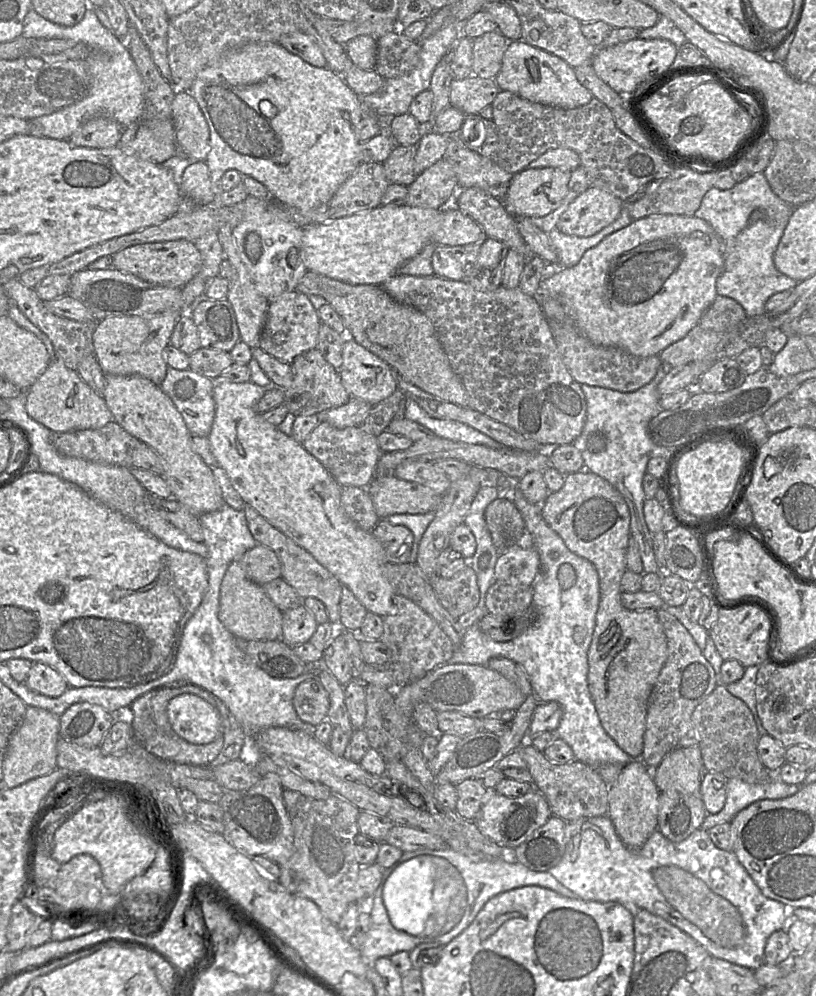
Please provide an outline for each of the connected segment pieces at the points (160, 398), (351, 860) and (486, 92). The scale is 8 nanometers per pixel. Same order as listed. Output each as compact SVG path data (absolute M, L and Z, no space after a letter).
M105 375L103 398L113 414L113 420L161 457L164 466L162 477L169 485L172 497L182 503L191 514L199 517L226 504L211 467L194 451L192 434L160 386L139 375Z
M284 789L283 800L294 830L294 852L289 860L279 865L277 881L289 893L312 900L322 914L337 925L350 904L362 902L357 884L361 866L354 852L361 811L336 795L318 800Z
M471 75L465 79L453 79L450 85L450 105L465 115L478 114L490 106L501 91L494 79Z

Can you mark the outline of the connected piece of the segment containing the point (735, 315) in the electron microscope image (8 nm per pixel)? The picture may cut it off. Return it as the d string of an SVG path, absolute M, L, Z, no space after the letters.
M717 294L714 302L700 318L698 325L706 330L724 332L735 328L746 317L745 310L736 300Z

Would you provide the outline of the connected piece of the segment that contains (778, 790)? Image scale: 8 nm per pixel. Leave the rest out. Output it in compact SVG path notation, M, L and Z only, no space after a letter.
M778 774L766 784L750 784L738 778L729 778L726 784L726 802L723 809L716 814L707 814L701 828L695 830L688 838L681 842L673 842L663 836L659 830L655 830L655 839L651 840L651 859L643 863L651 866L649 875L653 876L653 884L650 888L650 896L653 900L653 909L638 904L640 909L657 914L665 920L681 929L696 940L708 953L716 958L729 961L751 970L755 970L765 963L764 949L768 937L775 931L787 929L787 924L793 918L792 911L796 907L785 905L779 901L764 896L744 867L739 863L733 852L717 848L711 841L707 831L717 824L731 822L741 810L750 804L764 799L778 800L794 795L800 789L800 785L786 784L780 780Z

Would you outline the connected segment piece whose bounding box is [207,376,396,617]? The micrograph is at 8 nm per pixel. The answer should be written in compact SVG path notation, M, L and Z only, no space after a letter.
M221 377L213 380L213 398L215 401L215 416L209 435L207 436L211 451L216 459L217 464L226 472L233 488L237 491L245 504L254 508L263 516L272 526L280 530L297 545L308 551L323 567L332 573L339 582L348 587L360 603L368 612L373 612L381 617L385 617L393 612L393 597L396 594L391 583L384 574L384 566L388 562L382 544L376 539L373 532L365 531L353 522L344 512L341 505L341 487L328 470L312 455L301 443L297 442L290 435L284 434L277 427L265 421L261 414L255 409L256 403L270 389L270 386L259 386L252 381L247 382L230 382Z

